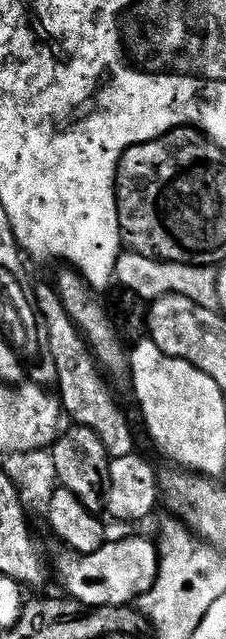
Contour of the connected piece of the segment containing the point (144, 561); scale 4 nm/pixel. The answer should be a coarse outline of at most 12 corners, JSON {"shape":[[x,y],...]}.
{"shape":[[106,540],[62,586],[86,608],[133,603],[158,575],[155,543]]}

